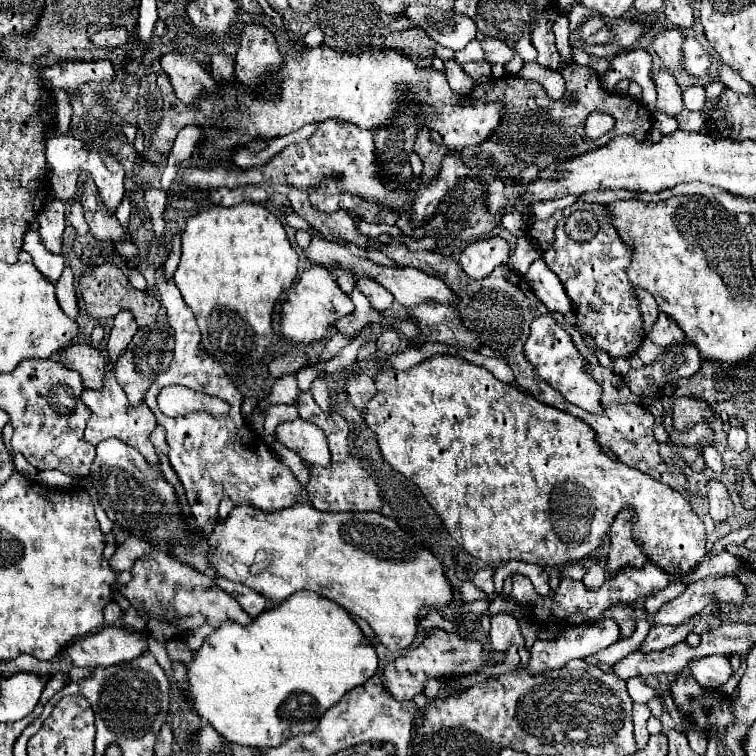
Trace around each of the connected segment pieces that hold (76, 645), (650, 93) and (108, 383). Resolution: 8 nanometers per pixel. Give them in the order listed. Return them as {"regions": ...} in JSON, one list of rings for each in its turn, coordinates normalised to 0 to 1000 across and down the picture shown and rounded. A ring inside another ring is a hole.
{"regions":[[[[159,827],[138,829],[124,840],[114,840],[90,853],[90,866],[101,882],[143,882],[159,874],[180,872],[193,861],[190,840],[169,837]]],[[[839,65],[823,73],[815,73],[807,81],[807,94],[795,102],[796,115],[804,122],[812,120],[812,112],[820,104],[843,108],[849,116],[848,136],[861,149],[868,147],[869,122],[861,106],[862,73],[852,65]]],[[[143,480],[140,483],[140,491],[138,491],[138,512],[135,515],[111,515],[108,520],[108,530],[119,538],[122,549],[119,549],[119,557],[114,562],[114,570],[111,570],[111,581],[122,589],[130,589],[132,583],[143,581],[143,578],[153,578],[159,583],[164,583],[167,589],[183,594],[188,599],[188,604],[198,612],[198,615],[206,615],[209,612],[209,602],[206,602],[206,594],[204,589],[198,586],[198,573],[201,567],[206,565],[206,552],[204,546],[196,541],[196,536],[188,530],[185,536],[169,536],[169,528],[164,525],[164,517],[159,515],[153,499],[151,499],[151,483]]]]}

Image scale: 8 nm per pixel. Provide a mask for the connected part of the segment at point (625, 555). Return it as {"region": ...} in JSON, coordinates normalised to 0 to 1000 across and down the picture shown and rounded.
{"region":[[[823,673],[807,697],[807,729],[804,729],[804,755],[815,758],[828,747],[849,750],[854,745],[852,729],[841,721],[836,710],[836,673]]]}

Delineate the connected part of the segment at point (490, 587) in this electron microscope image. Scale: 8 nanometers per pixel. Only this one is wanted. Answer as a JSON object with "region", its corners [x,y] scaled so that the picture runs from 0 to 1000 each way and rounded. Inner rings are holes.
{"region":[[[643,750],[643,753],[632,755],[624,769],[627,769],[627,774],[635,776],[638,782],[653,784],[653,753],[651,753],[651,750]]]}

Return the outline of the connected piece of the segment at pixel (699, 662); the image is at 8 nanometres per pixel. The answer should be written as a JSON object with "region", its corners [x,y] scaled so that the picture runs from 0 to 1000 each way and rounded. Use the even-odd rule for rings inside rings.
{"region":[[[937,866],[937,869],[921,872],[913,877],[913,885],[915,885],[918,898],[926,906],[942,909],[942,911],[955,909],[971,893],[966,874],[958,866]]]}

